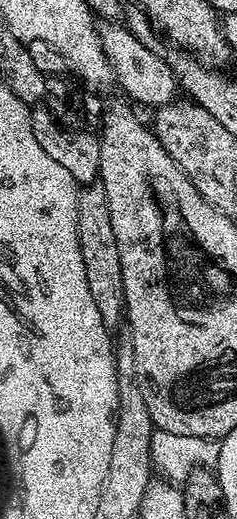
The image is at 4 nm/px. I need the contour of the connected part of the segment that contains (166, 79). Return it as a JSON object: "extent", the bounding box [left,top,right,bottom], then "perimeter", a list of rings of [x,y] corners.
{"extent":[97,24,179,108],"perimeter":[[[123,24],[98,25],[97,35],[103,44],[109,66],[113,69],[116,85],[121,85],[126,99],[134,98],[129,100],[134,103],[142,102],[145,106],[153,106],[152,108],[170,105],[176,99],[173,97],[179,94],[177,77],[158,51],[139,44],[137,37]]]}

